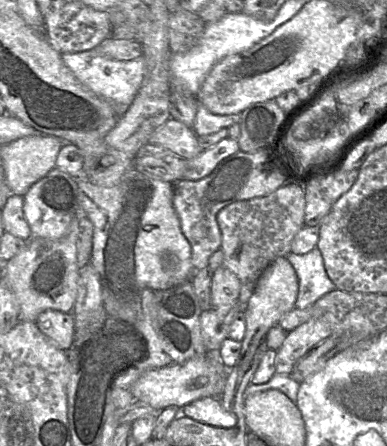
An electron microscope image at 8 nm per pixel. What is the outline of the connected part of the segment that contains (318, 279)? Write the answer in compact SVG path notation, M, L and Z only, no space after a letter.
M318 247L304 255L290 253L286 257L299 280L295 308L305 309L335 289L334 283L327 275Z

